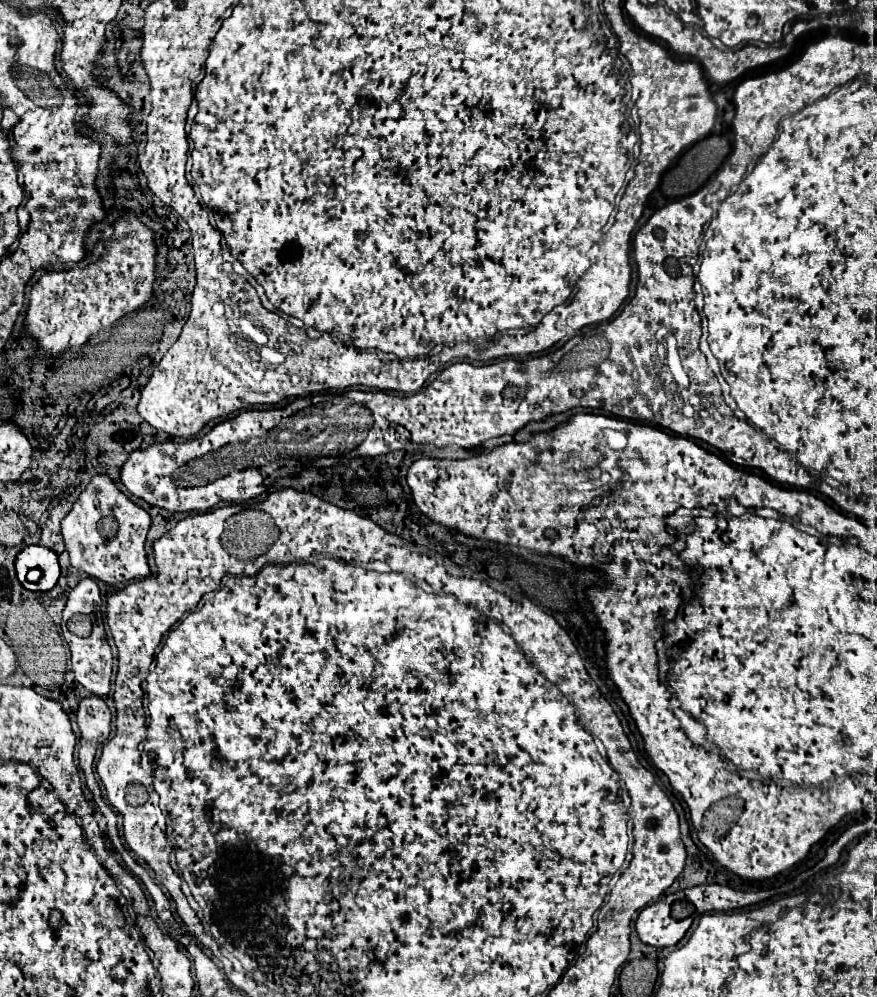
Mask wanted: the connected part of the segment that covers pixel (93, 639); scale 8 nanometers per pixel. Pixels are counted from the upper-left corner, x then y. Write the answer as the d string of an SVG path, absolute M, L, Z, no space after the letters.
M63 622L63 638L71 650L71 670L75 680L95 696L107 696L111 688L111 648L105 632L93 632L87 638L75 636Z

